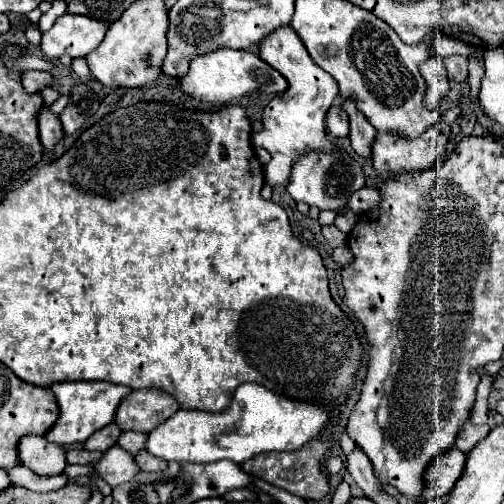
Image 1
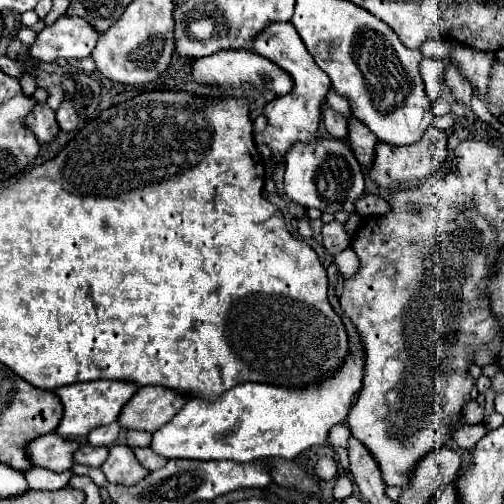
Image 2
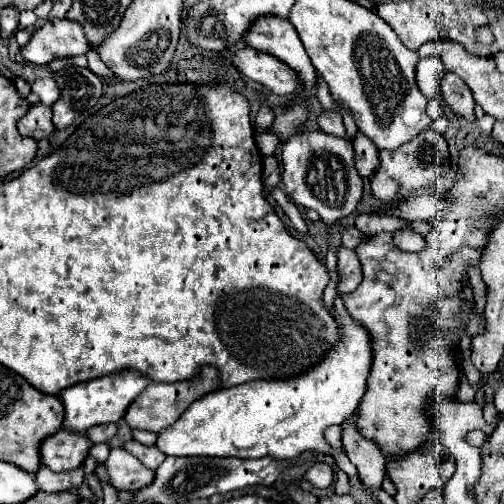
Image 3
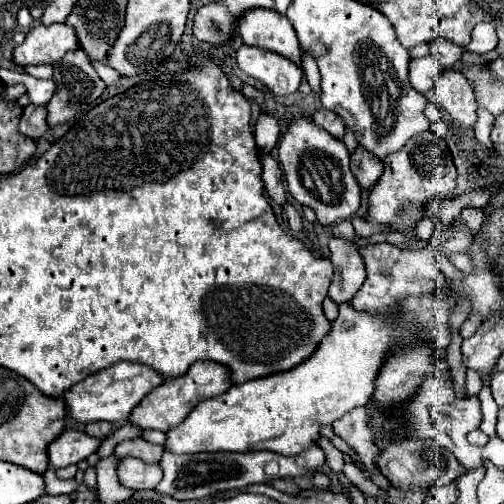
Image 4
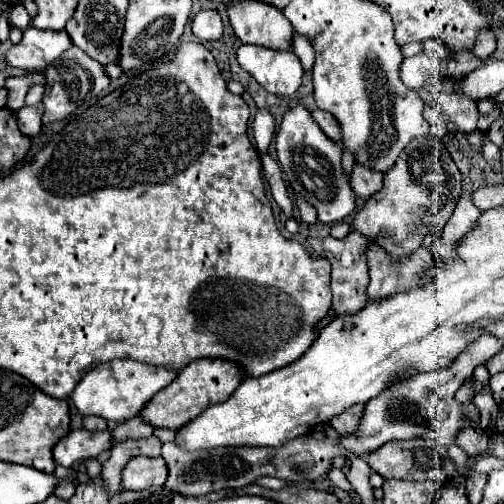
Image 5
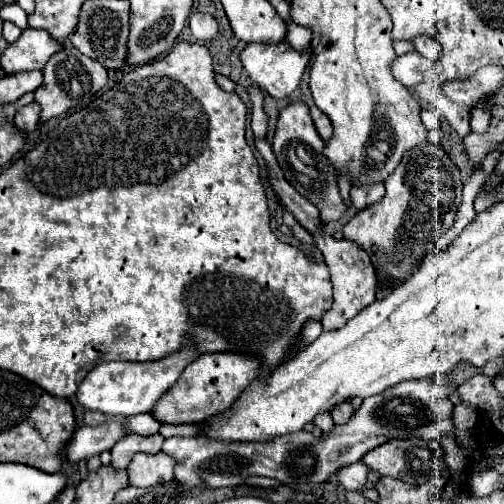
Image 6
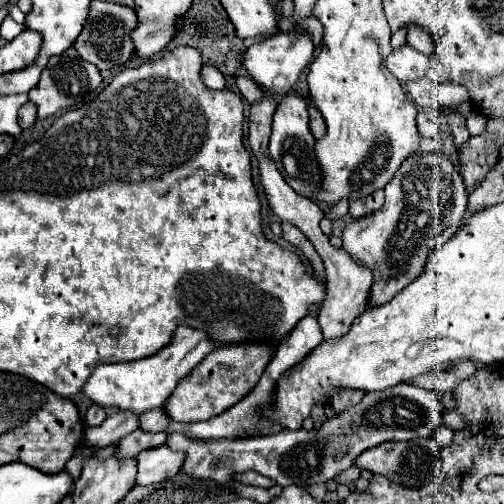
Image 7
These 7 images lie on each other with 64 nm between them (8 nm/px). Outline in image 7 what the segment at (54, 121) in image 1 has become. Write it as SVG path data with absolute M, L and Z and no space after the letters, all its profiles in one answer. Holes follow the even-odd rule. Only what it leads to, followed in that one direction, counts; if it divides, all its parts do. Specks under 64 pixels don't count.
M26 102L26 104L20 108L20 112L18 112L18 124L20 124L24 130L28 130L28 128L32 128L34 120L36 120L36 104Z

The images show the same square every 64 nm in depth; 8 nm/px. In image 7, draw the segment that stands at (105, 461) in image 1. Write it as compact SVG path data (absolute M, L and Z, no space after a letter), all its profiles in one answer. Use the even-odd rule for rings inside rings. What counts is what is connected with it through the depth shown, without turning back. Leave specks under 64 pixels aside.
M166 444L160 448L152 448L148 452L140 452L136 456L138 462L138 474L136 474L136 484L158 484L160 480L172 478L180 472L180 466L184 462L182 452L172 452Z

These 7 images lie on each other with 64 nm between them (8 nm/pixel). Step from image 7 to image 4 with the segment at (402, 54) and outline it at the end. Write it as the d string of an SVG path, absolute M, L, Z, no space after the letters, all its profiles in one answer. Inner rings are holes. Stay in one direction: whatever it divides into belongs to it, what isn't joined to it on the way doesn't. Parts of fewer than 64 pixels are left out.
M432 56L414 58L410 62L410 84L418 92L428 94L428 92L432 92L432 84L436 84L436 76L440 70L442 70L442 66L436 64L436 60L432 60Z

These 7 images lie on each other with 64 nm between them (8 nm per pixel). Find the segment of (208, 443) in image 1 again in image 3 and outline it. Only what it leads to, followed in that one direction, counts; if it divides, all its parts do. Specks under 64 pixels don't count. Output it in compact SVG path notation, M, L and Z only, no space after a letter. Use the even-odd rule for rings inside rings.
M334 300L338 314L340 314L340 332L342 340L328 352L328 356L316 364L312 370L298 378L290 380L252 380L248 384L238 384L236 388L228 390L216 390L206 394L204 398L198 398L192 402L192 406L186 408L186 412L172 424L168 430L158 434L156 448L164 452L166 456L234 456L234 458L262 458L262 456L272 456L276 460L290 460L300 456L302 452L316 450L324 452L324 455L332 455L335 458L337 466L343 470L349 478L352 475L359 478L356 467L350 462L343 449L335 449L326 442L324 430L332 424L342 424L348 420L364 392L366 392L366 378L368 370L372 366L372 344L370 336L364 326L358 322L352 322L348 312L342 306L342 300Z

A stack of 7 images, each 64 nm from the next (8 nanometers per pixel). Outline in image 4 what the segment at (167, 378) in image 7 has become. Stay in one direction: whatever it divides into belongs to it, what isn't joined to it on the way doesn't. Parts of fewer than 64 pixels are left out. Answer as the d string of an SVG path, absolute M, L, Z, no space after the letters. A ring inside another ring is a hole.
M120 362L112 368L104 368L104 372L96 372L96 376L84 378L80 384L74 384L64 392L64 402L68 404L70 418L78 424L90 424L90 422L126 422L132 408L148 394L152 388L162 384L164 378L152 368L144 364L134 362Z

